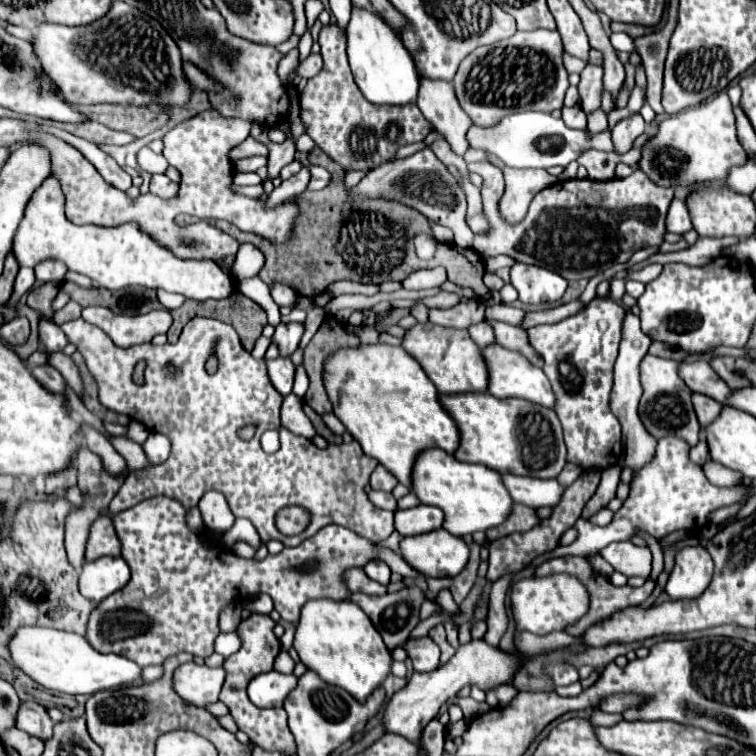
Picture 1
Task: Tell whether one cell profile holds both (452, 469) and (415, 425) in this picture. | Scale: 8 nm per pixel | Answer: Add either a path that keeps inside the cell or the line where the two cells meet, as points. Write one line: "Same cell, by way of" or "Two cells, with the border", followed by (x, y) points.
Two cells, with the border (412, 490), (413, 467), (415, 467), (417, 457), (423, 451), (439, 448), (447, 453), (454, 454)

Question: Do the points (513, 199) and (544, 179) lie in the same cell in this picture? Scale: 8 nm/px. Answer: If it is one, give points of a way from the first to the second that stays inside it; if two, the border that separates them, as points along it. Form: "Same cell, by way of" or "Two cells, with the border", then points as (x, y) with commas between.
Same cell, by way of (520, 193)

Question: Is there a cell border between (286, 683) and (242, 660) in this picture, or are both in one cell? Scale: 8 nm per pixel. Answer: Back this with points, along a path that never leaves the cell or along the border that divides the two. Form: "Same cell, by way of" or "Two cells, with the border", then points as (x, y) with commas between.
Two cells, with the border (273, 670), (257, 675), (249, 683), (247, 693), (254, 706), (260, 708), (282, 708)

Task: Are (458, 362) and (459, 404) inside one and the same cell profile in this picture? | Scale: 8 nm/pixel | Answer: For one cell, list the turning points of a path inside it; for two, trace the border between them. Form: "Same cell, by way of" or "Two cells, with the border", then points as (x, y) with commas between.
Two cells, with the border (440, 394), (456, 395), (469, 394), (474, 392), (488, 392)

